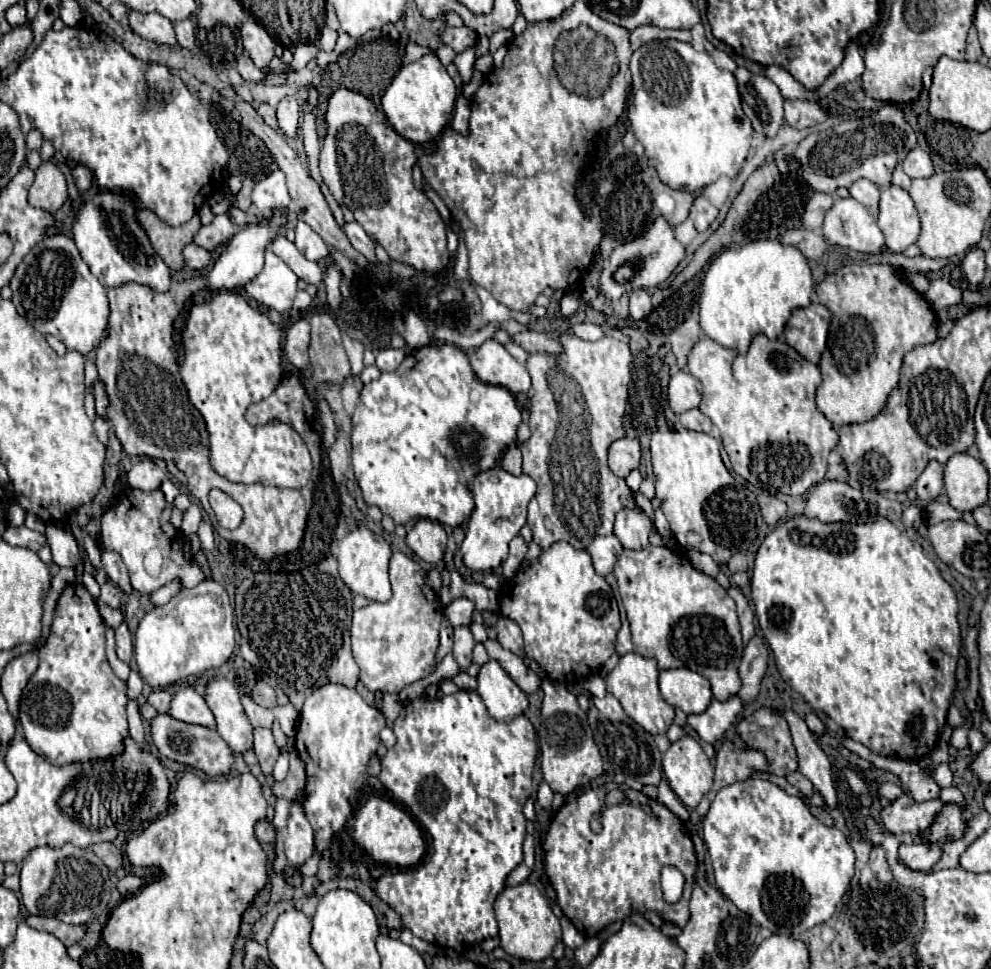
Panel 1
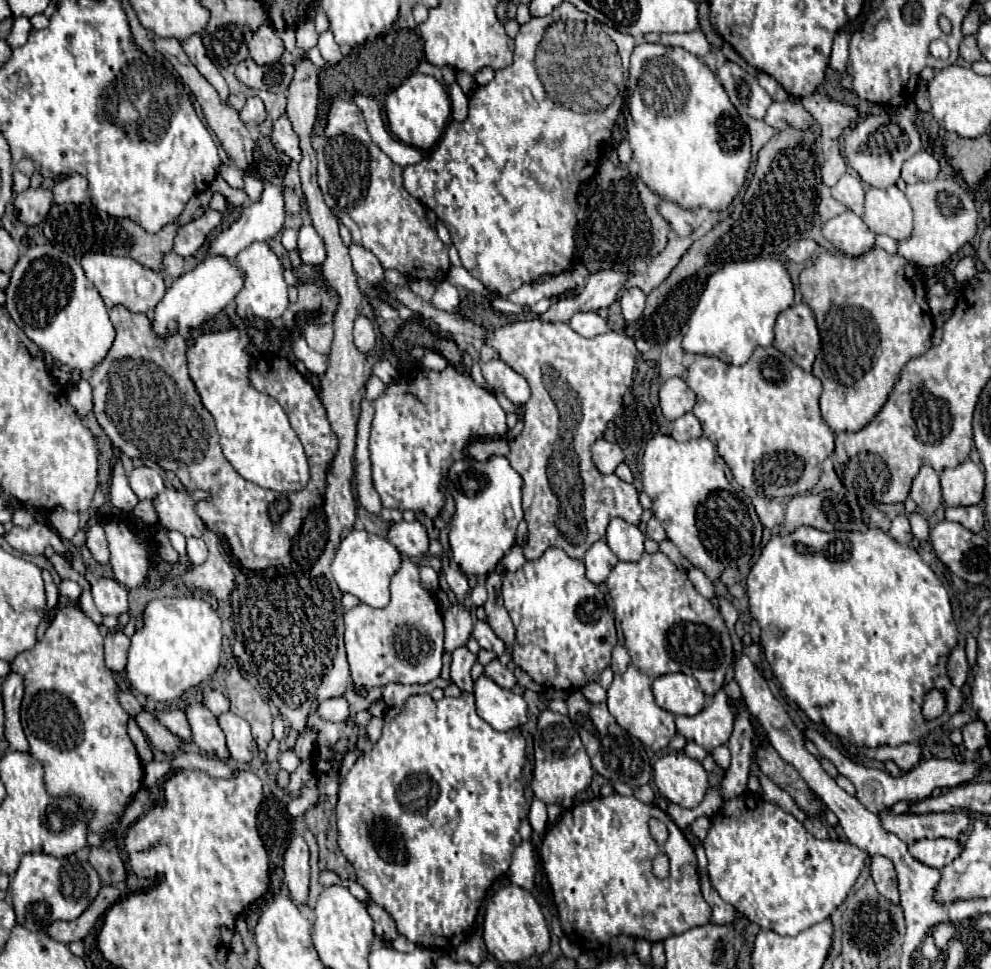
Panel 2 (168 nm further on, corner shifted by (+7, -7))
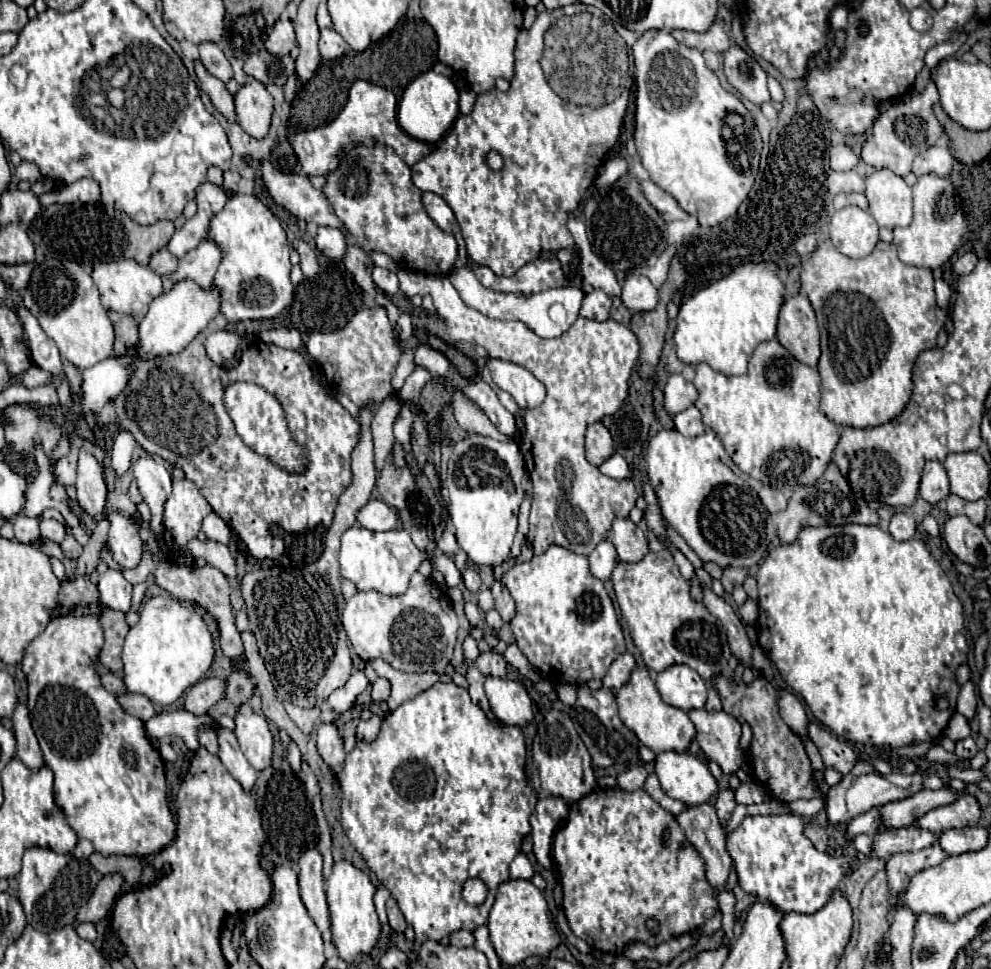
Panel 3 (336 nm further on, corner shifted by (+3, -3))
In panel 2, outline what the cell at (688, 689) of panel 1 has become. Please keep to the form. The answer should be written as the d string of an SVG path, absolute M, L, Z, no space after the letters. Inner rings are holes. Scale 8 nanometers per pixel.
M682 672L658 676L652 684L652 692L654 692L656 704L676 716L678 714L694 716L704 708L704 702L706 702L706 696L700 690L698 680Z

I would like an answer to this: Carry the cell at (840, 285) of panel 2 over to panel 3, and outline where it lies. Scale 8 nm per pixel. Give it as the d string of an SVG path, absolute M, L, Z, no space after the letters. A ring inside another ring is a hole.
M824 240L808 260L802 262L800 274L822 332L822 356L818 372L822 376L820 410L838 426L870 428L886 424L902 412L912 392L912 366L922 350L936 346L936 334L944 326L944 310L936 306L934 278L928 268L902 264L894 244L878 242L866 258L854 260L840 254L830 240Z

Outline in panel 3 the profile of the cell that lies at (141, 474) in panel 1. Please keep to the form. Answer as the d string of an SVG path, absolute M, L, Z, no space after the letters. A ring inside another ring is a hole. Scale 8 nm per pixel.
M142 456L134 464L134 478L138 482L138 490L144 498L144 502L152 510L152 520L150 520L150 536L158 538L164 532L162 526L162 504L170 496L172 482L170 482L170 472L156 462L152 456Z

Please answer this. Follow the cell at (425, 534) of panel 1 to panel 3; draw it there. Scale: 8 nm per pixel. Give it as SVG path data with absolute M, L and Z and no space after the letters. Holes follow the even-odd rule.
M370 500L358 512L358 522L372 532L396 532L402 528L398 512L382 500Z

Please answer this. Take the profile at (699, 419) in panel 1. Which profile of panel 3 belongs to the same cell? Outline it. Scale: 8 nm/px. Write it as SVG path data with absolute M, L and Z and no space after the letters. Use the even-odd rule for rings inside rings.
M690 406L684 412L676 414L674 424L676 424L676 430L684 436L698 436L706 430L706 426L702 424L702 416L700 416L696 406Z

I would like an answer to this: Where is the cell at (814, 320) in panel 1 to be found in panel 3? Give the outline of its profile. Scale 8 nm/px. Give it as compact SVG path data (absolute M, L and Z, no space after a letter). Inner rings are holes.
M804 292L784 300L776 338L798 362L816 368L820 358L820 332L814 310Z

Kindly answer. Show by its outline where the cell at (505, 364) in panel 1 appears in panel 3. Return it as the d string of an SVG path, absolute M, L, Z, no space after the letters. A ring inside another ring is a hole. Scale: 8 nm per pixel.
M496 358L488 360L488 368L490 368L494 384L500 390L510 392L520 408L534 408L544 400L546 396L544 384L536 380L534 374L528 372L526 368L514 362L496 360Z

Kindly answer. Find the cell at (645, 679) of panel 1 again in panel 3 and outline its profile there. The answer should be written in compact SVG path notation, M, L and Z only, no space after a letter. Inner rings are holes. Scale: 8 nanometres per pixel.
M646 668L632 670L630 680L618 690L616 702L618 702L618 710L620 710L620 720L640 738L640 742L644 746L648 746L656 754L666 752L666 750L684 752L684 750L688 750L690 742L694 740L694 724L690 722L688 714L680 708L674 708L674 706L668 706L666 702L662 702L660 694L656 690L656 684L650 680Z

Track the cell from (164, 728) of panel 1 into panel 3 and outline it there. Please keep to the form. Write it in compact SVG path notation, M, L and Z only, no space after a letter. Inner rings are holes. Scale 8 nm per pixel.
M124 694L124 696L116 696L116 698L128 714L140 718L142 722L148 722L156 714L152 702L142 694Z

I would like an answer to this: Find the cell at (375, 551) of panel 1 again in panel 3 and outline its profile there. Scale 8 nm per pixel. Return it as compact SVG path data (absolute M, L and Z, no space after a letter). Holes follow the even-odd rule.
M402 510L404 530L400 532L370 532L362 526L352 526L342 534L340 548L340 576L354 582L358 590L376 590L386 596L400 596L406 592L410 576L426 560L426 552L420 550L410 538L410 514Z

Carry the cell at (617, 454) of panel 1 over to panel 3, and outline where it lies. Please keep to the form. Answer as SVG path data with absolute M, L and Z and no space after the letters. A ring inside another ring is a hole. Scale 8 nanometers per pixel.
M602 422L592 424L586 430L586 458L588 458L588 462L594 466L600 466L612 454L614 454L614 444L612 444L612 436L606 430L606 426Z

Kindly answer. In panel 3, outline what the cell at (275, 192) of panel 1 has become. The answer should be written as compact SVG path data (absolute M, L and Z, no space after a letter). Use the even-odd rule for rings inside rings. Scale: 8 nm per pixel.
M204 240L198 248L190 250L184 258L180 258L178 272L172 274L172 280L178 282L182 278L192 278L202 288L210 288L222 258L224 258L222 246L214 240Z

